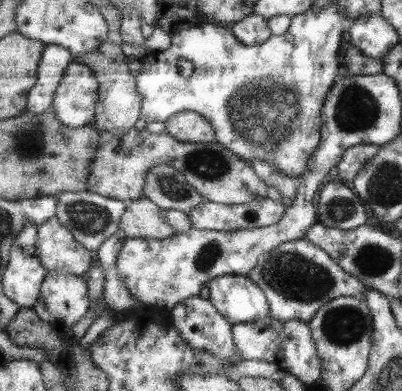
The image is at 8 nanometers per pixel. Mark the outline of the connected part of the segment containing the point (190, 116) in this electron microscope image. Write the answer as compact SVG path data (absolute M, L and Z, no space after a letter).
M182 111L164 122L167 133L185 143L215 142L216 135L211 124L191 111Z

